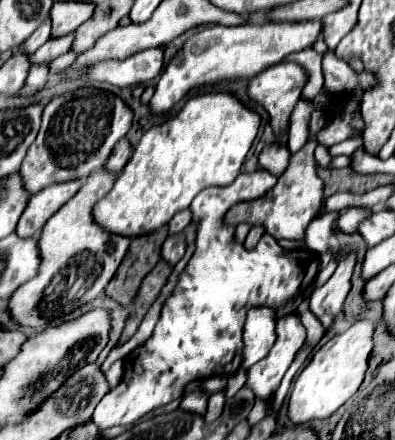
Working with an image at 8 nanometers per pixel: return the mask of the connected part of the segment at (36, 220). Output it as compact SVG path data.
M72 180L56 186L48 186L48 190L40 190L40 194L30 196L30 202L16 226L16 234L22 238L38 236L42 226L48 222L48 218L56 214L81 186L81 181Z

